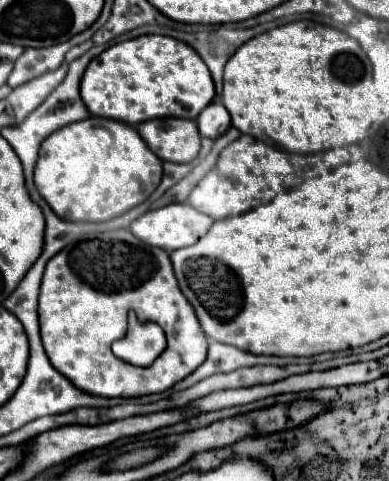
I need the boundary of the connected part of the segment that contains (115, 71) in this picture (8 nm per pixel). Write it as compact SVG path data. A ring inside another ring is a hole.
M146 34L126 42L118 42L106 48L100 56L96 56L84 72L80 94L92 116L104 116L134 126L152 118L166 118L166 116L194 120L202 112L202 108L206 108L214 100L216 90L208 66L200 60L198 52L192 46L170 36Z

